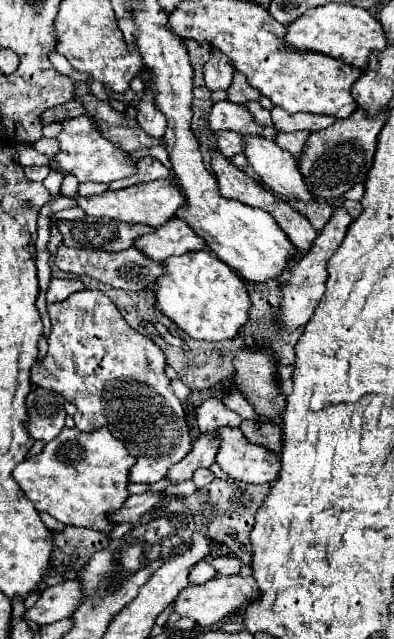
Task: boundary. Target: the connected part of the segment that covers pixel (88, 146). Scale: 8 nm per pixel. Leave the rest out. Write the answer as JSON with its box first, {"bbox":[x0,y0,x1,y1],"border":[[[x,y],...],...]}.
{"bbox":[52,116,136,184],"border":[[[90,116],[80,118],[66,118],[60,122],[62,130],[56,136],[60,144],[60,152],[52,156],[52,168],[58,168],[62,174],[74,174],[78,182],[104,182],[110,184],[112,180],[118,180],[122,176],[130,176],[136,172],[134,160],[126,156],[124,150],[120,150],[116,144],[106,140],[98,128],[92,124]]]}

